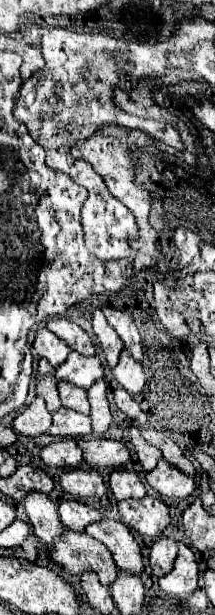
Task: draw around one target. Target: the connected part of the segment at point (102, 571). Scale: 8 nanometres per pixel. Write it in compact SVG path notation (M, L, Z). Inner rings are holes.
M66 531L58 543L52 547L52 559L62 565L68 575L82 575L84 571L94 571L102 585L112 585L118 577L118 567L106 545L84 535L74 535Z

